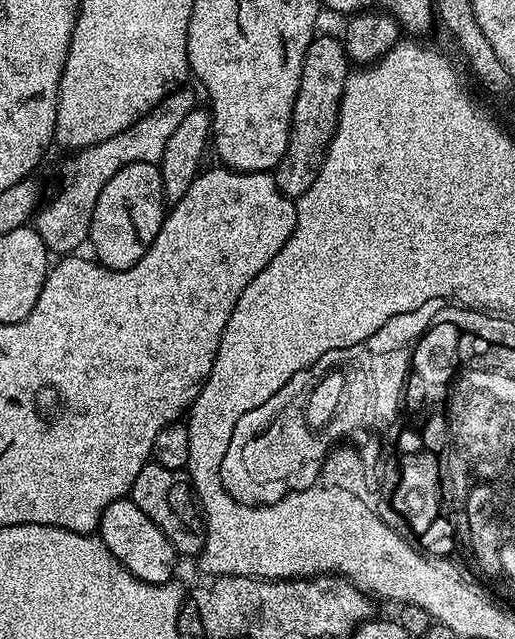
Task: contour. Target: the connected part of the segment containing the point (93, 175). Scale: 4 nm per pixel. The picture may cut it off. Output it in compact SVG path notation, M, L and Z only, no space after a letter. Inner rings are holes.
M186 87L175 88L149 114L141 116L132 126L128 126L128 130L104 142L93 144L91 148L73 153L74 164L67 166L66 177L63 178L58 193L39 207L32 221L32 226L51 253L74 254L81 249L78 248L81 244L85 245L89 241L96 198L100 198L100 190L108 186L108 178L112 178L112 174L124 170L124 166L132 166L132 162L160 163L164 158L164 146L168 146L180 122L184 122L184 118L196 106L193 90Z

